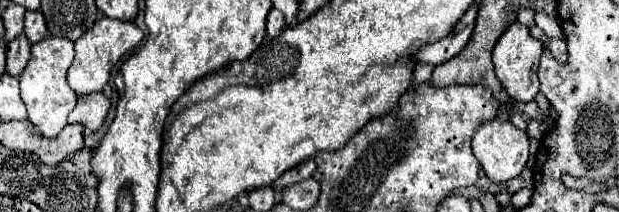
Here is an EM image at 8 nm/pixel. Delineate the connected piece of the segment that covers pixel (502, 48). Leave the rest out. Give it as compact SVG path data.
M514 21L498 39L498 45L494 47L494 71L496 77L500 79L502 87L506 89L506 93L516 99L516 101L532 101L538 93L538 63L540 63L540 55L544 51L544 45L534 39L530 35L530 29L526 25L522 25L520 21Z

